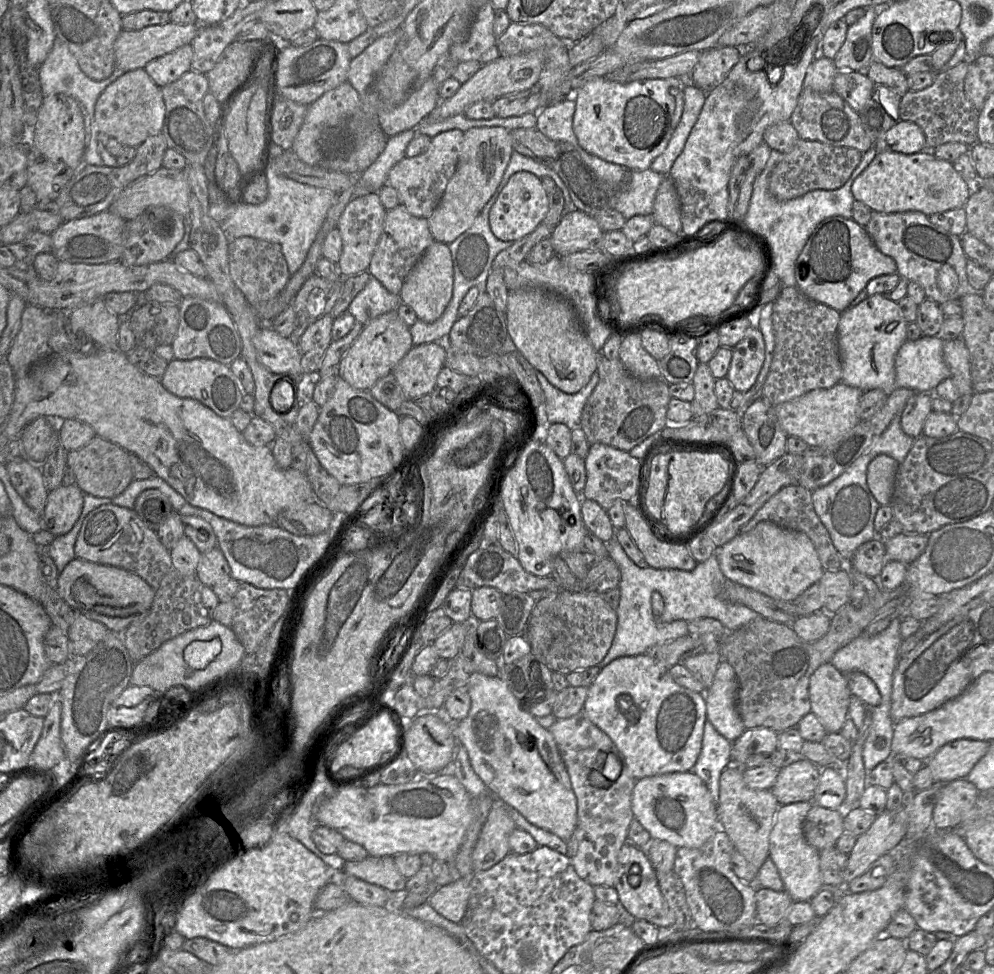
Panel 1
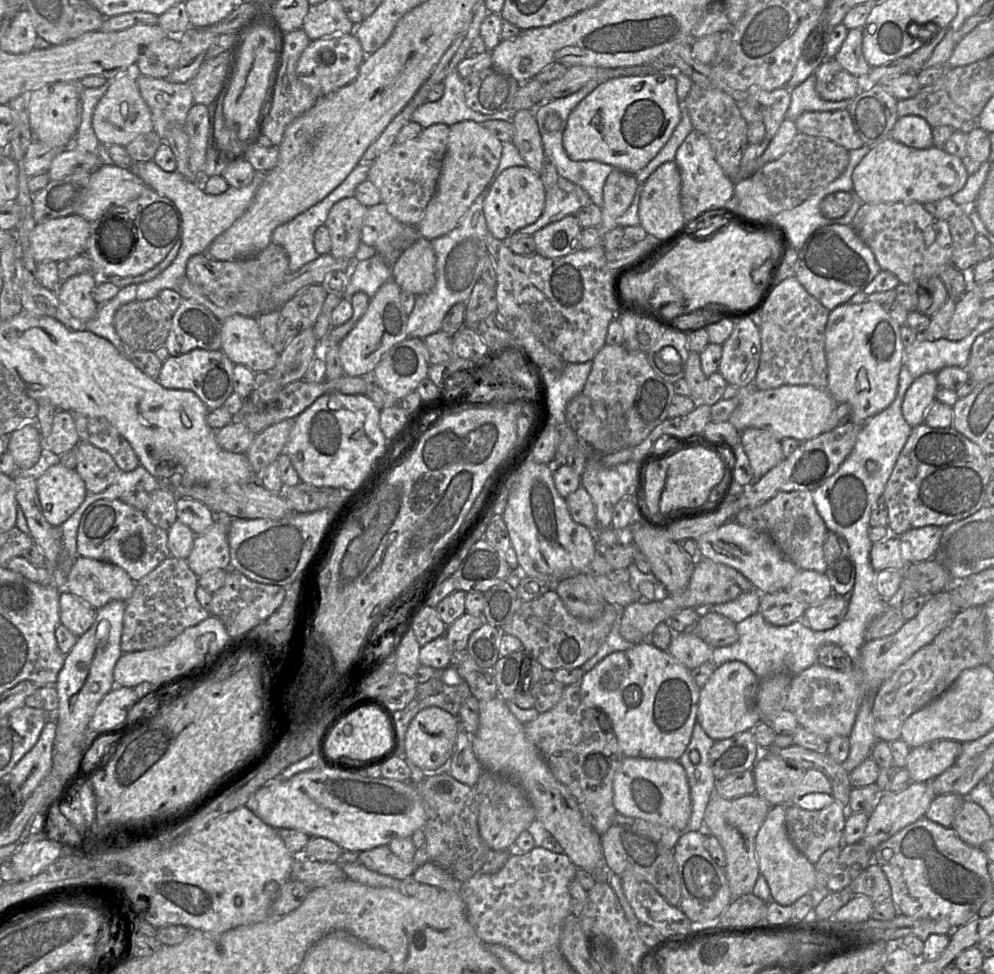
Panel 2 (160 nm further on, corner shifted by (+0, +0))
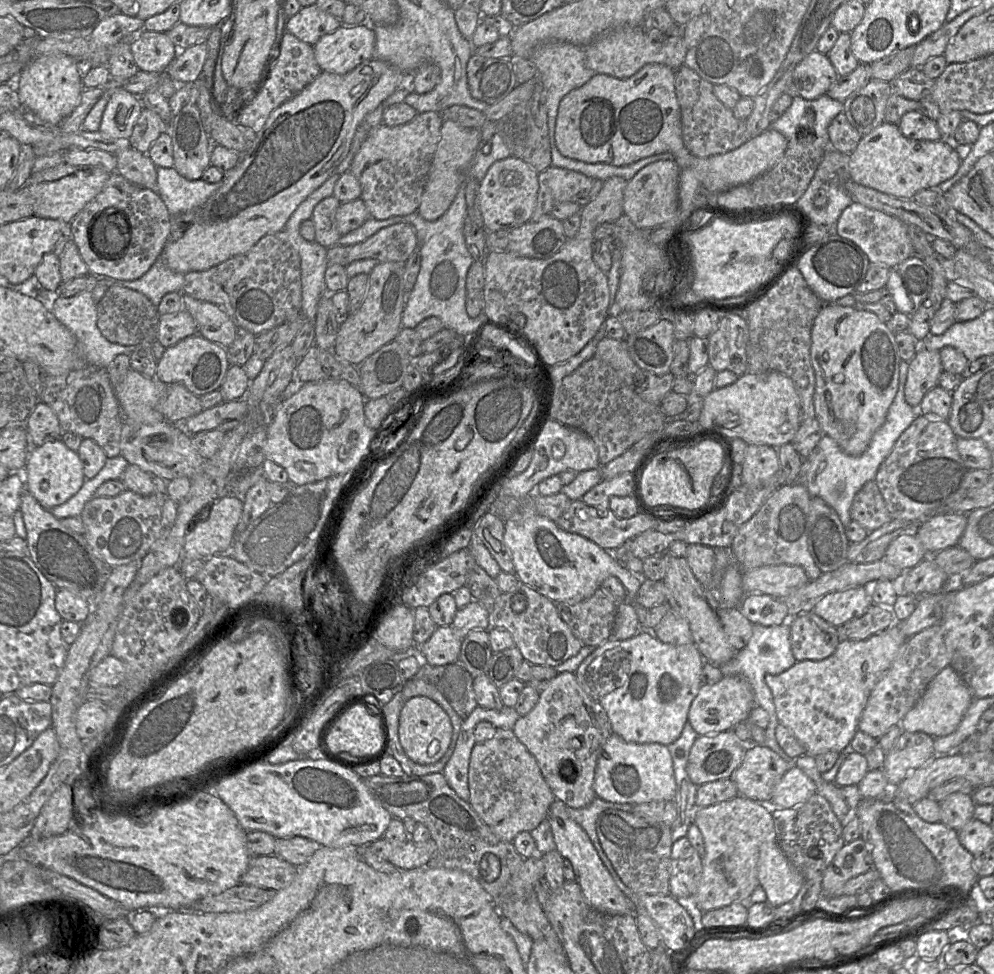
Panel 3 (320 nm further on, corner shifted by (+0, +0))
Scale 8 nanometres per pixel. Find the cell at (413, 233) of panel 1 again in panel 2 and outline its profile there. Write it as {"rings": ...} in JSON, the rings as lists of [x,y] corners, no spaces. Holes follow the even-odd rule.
{"rings":[[[383,203],[370,206],[363,219],[361,242],[372,246],[388,265],[393,265],[402,251],[394,249],[392,241],[402,233],[402,224],[395,219]]]}

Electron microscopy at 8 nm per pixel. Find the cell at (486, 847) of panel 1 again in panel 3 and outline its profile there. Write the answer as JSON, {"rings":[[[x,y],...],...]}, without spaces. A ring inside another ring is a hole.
{"rings":[[[498,728],[494,736],[472,749],[468,769],[469,803],[493,834],[513,842],[523,831],[531,832],[547,819],[556,799],[535,757],[511,729]]]}

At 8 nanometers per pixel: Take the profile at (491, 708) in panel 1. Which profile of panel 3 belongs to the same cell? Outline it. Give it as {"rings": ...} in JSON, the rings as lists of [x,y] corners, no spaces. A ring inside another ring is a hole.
{"rings":[[[561,800],[552,803],[547,820],[550,822],[558,852],[568,859],[574,868],[576,881],[580,885],[587,902],[596,910],[610,915],[634,914],[636,905],[617,886],[600,859],[587,833],[568,814],[568,806]]]}

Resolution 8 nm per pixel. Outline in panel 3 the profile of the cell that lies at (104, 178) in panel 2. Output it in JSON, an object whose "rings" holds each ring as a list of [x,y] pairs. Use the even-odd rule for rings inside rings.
{"rings":[[[65,162],[55,167],[32,173],[26,186],[34,200],[33,216],[56,219],[70,224],[85,205],[102,191],[110,175],[111,172],[102,168],[73,166]]]}

